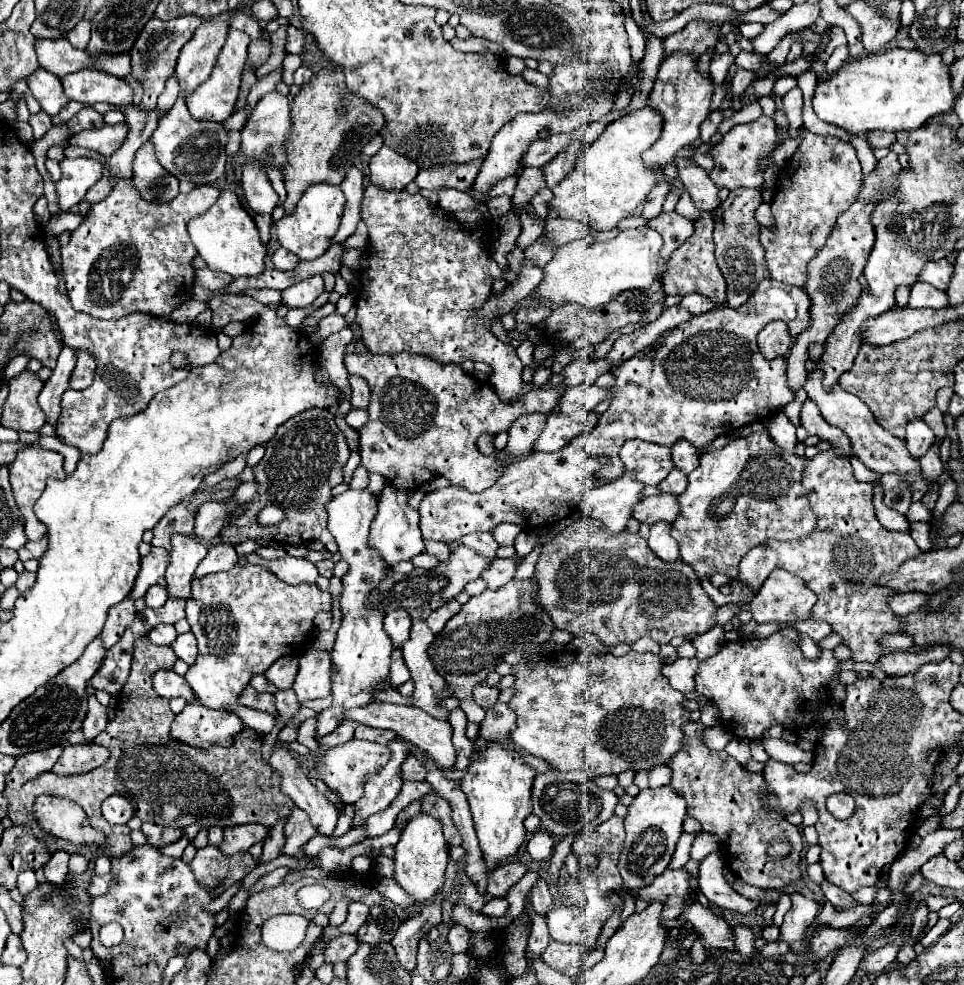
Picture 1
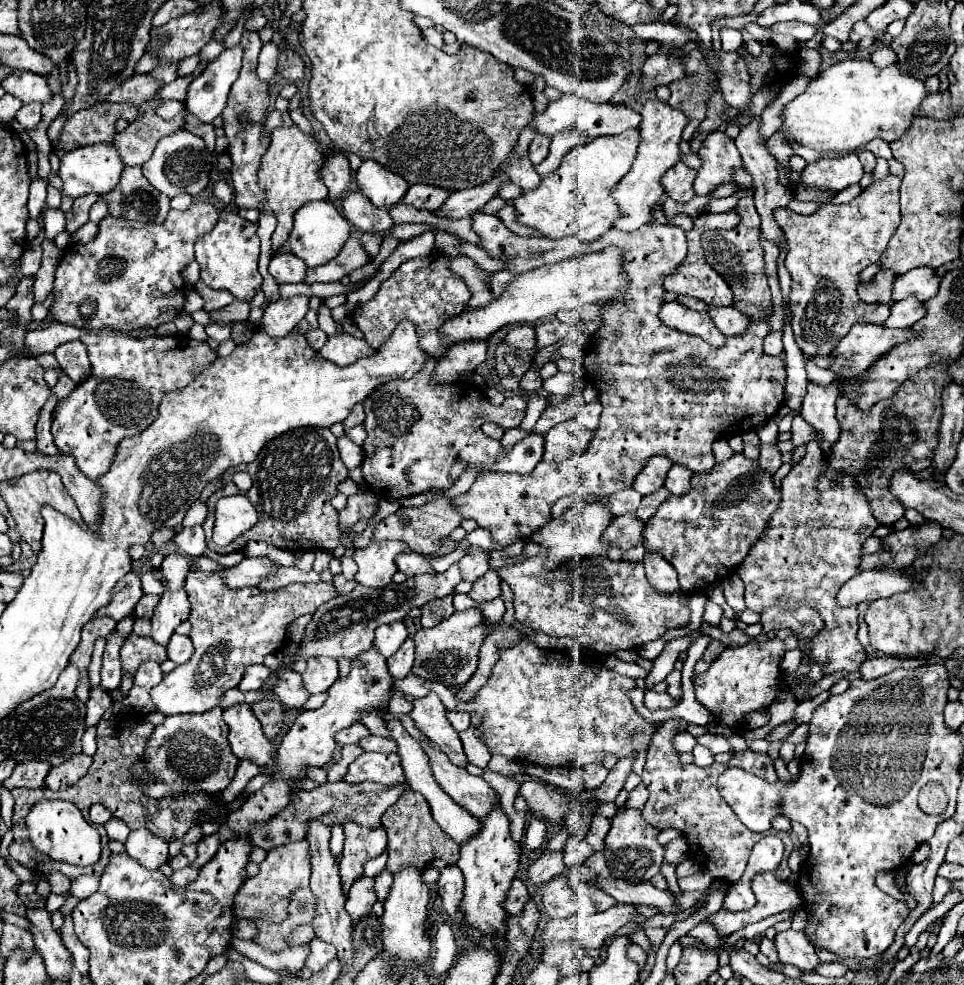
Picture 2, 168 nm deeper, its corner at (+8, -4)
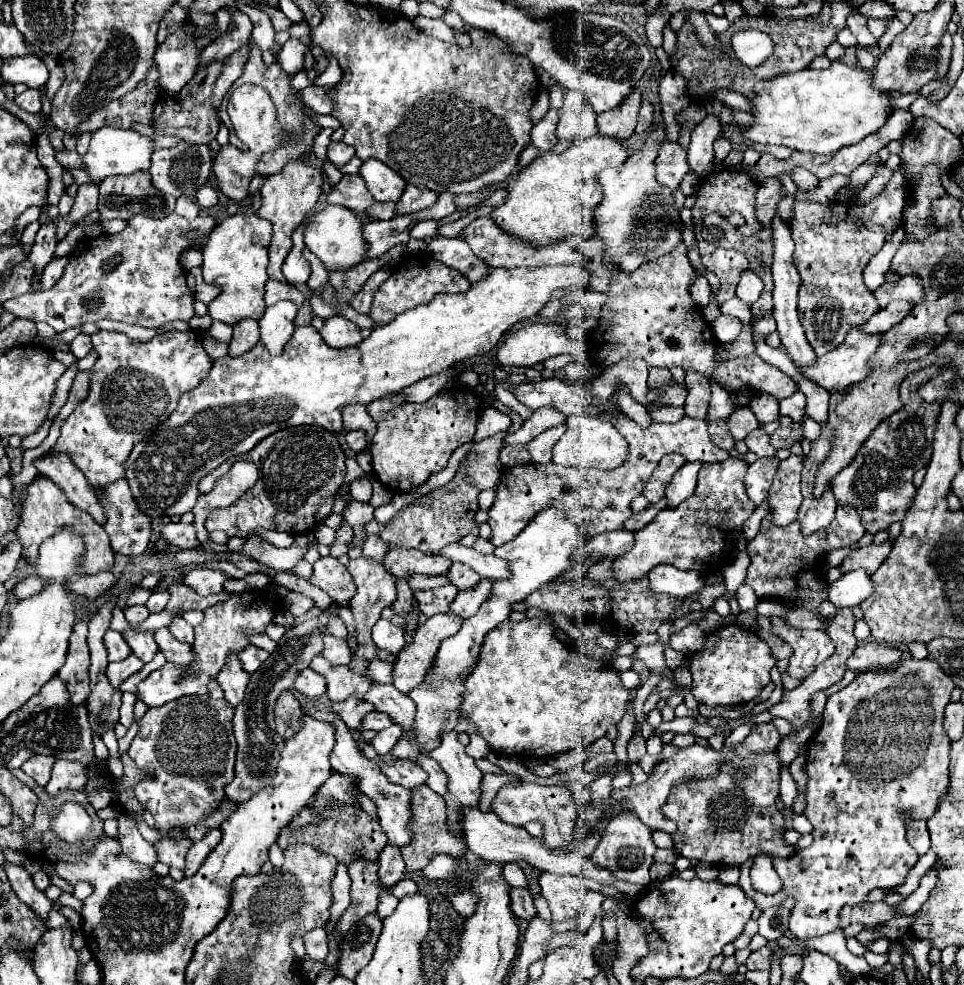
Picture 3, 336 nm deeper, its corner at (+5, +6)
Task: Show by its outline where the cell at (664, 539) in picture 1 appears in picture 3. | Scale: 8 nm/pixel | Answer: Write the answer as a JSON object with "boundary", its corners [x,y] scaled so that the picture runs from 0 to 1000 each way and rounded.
{"boundary":[[[680,574],[674,582],[674,598],[678,602],[691,602],[703,608],[714,606],[716,602],[730,596],[730,586],[720,580],[705,580],[697,574]]]}

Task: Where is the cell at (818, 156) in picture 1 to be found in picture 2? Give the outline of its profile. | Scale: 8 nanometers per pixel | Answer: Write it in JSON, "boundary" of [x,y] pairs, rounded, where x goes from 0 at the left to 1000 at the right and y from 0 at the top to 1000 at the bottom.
{"boundary":[[[879,155],[868,161],[850,161],[845,165],[839,165],[835,174],[831,176],[833,186],[848,188],[848,190],[862,190],[866,194],[874,194],[881,188],[891,186],[895,180],[895,170],[891,165],[889,155]]]}

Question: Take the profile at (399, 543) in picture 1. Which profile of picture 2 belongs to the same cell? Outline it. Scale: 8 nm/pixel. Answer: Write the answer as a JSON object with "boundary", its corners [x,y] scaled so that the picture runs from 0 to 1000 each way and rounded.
{"boundary":[[[414,549],[385,551],[381,557],[370,557],[366,565],[372,576],[368,590],[379,596],[401,596],[406,592],[406,586],[412,582],[410,563],[418,559],[426,559],[426,555]]]}

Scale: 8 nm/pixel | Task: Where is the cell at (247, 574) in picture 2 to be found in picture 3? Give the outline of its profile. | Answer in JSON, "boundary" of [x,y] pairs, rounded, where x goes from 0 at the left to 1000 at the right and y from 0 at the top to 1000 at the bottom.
{"boundary":[[[199,578],[189,586],[191,594],[197,594],[201,600],[205,600],[207,604],[224,604],[232,598],[232,592],[239,586],[226,578]]]}

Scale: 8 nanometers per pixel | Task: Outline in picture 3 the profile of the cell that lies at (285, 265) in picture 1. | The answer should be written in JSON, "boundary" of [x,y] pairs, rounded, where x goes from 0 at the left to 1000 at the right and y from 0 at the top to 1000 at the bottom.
{"boundary":[[[311,228],[305,239],[303,239],[303,253],[293,269],[293,277],[295,277],[295,283],[301,287],[301,289],[313,289],[320,285],[322,281],[322,267],[317,265],[317,261],[313,259],[315,255],[315,243],[313,243],[313,237],[315,237],[315,228]]]}

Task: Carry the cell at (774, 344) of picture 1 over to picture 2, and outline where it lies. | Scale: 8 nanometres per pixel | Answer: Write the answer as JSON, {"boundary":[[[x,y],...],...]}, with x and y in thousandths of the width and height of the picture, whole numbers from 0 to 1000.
{"boundary":[[[806,336],[806,338],[798,338],[796,340],[796,344],[794,344],[794,358],[796,360],[802,360],[802,362],[806,362],[806,360],[810,360],[812,358],[812,346],[810,346],[810,338]]]}

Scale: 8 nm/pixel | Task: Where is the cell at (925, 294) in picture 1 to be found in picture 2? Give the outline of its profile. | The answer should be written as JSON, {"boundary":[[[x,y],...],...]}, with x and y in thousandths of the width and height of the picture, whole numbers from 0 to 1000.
{"boundary":[[[941,302],[941,304],[924,310],[924,320],[916,328],[916,332],[922,332],[922,334],[941,334],[947,328],[951,328],[953,324],[957,324],[957,320],[960,320],[957,308],[953,308],[951,304]]]}

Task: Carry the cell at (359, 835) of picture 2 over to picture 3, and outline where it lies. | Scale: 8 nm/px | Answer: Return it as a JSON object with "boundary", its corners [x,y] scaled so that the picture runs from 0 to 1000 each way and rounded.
{"boundary":[[[369,866],[365,870],[363,878],[361,878],[361,886],[363,886],[363,892],[365,892],[365,898],[363,898],[365,917],[363,917],[363,923],[351,935],[349,953],[342,955],[342,968],[338,972],[338,978],[342,978],[342,980],[349,978],[351,957],[353,957],[355,949],[363,943],[363,939],[367,935],[371,935],[373,931],[378,931],[382,927],[388,927],[390,919],[392,919],[392,909],[405,905],[405,903],[396,903],[392,898],[392,890],[390,890],[392,874],[382,874],[382,872],[378,872],[376,868]]]}

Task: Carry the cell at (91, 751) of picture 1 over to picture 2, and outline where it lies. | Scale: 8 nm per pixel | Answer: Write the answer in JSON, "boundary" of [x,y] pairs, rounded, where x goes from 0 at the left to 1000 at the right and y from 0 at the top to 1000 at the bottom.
{"boundary":[[[76,766],[70,775],[63,775],[61,779],[55,779],[47,791],[47,797],[53,803],[65,803],[74,797],[78,797],[92,781],[94,777],[94,769],[92,766]]]}

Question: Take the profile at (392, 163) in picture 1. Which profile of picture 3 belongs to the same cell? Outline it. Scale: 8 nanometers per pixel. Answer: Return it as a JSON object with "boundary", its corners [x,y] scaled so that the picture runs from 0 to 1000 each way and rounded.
{"boundary":[[[392,161],[378,163],[373,170],[373,178],[390,204],[413,204],[421,190],[419,180],[409,176],[402,168],[398,168]]]}

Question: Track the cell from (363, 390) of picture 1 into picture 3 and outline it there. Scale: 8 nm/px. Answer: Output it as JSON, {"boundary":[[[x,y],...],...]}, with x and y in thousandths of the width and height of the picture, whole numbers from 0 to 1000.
{"boundary":[[[363,411],[363,413],[359,413],[357,415],[357,431],[359,431],[359,436],[363,438],[363,436],[376,436],[378,440],[380,440],[380,448],[382,448],[382,452],[384,452],[384,448],[386,448],[386,444],[388,444],[388,438],[390,438],[390,431],[388,431],[388,427],[386,427],[386,423],[382,421],[382,417],[380,417],[380,411]]]}

